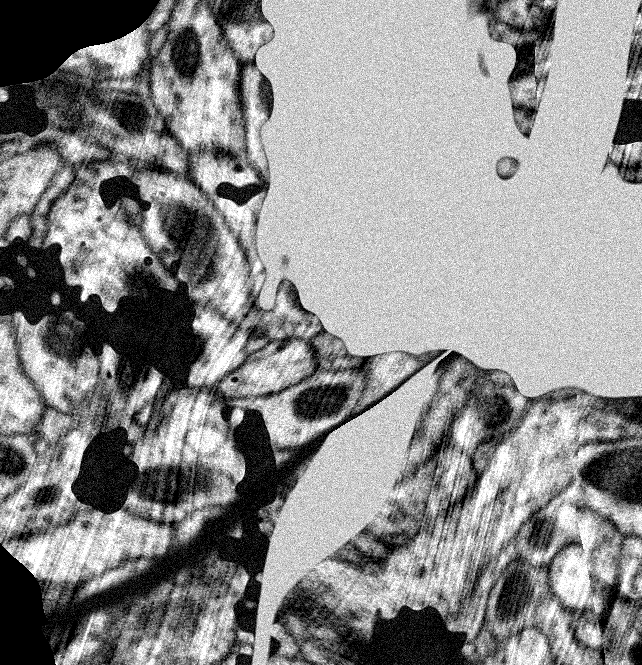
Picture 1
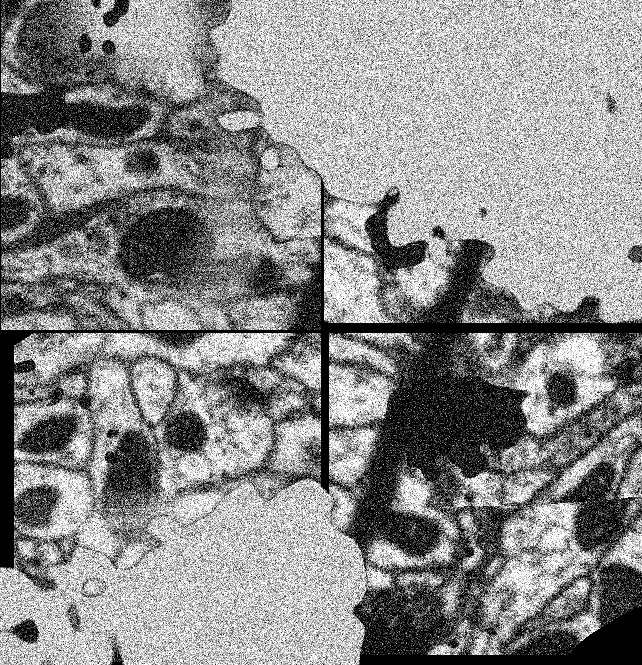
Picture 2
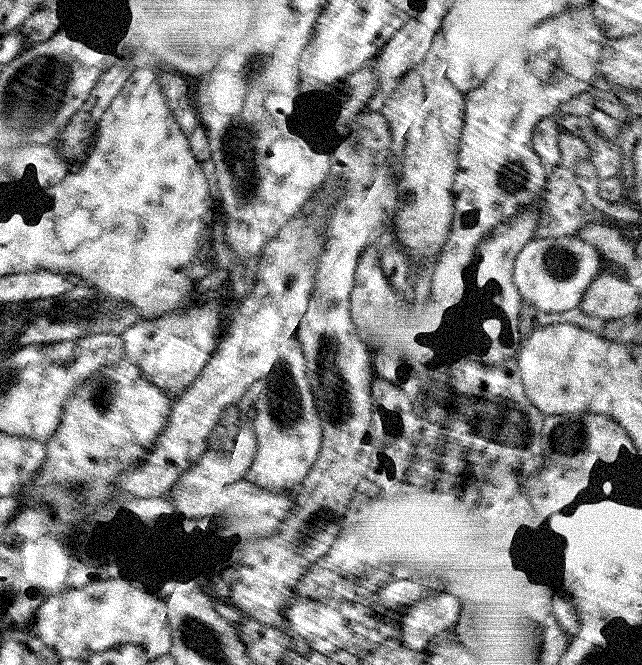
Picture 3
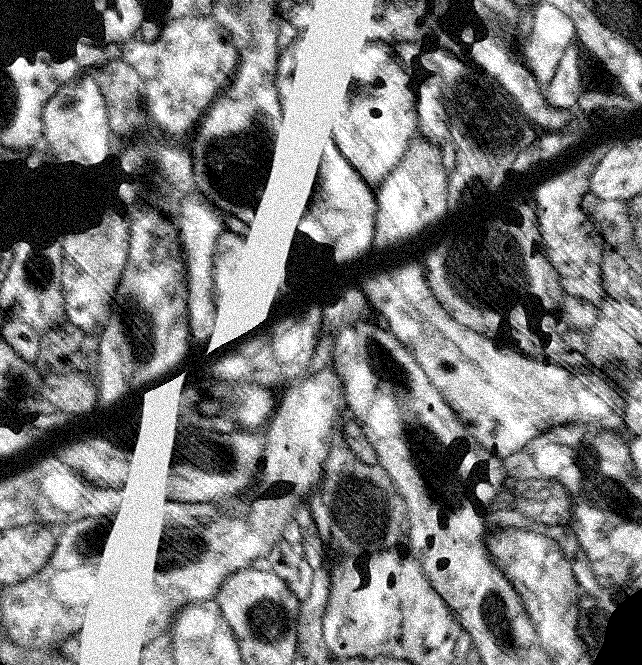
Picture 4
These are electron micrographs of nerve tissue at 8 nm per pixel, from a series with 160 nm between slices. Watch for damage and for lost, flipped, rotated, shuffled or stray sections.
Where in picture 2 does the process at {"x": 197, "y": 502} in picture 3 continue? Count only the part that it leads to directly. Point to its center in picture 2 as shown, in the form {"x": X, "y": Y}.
{"x": 349, "y": 395}

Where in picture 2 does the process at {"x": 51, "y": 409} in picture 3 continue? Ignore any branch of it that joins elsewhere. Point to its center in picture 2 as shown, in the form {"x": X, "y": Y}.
{"x": 308, "y": 198}

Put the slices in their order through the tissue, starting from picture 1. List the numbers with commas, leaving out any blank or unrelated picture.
1, 3, 4, 2

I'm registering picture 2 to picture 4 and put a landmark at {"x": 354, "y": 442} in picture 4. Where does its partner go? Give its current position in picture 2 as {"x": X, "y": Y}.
{"x": 112, "y": 62}

